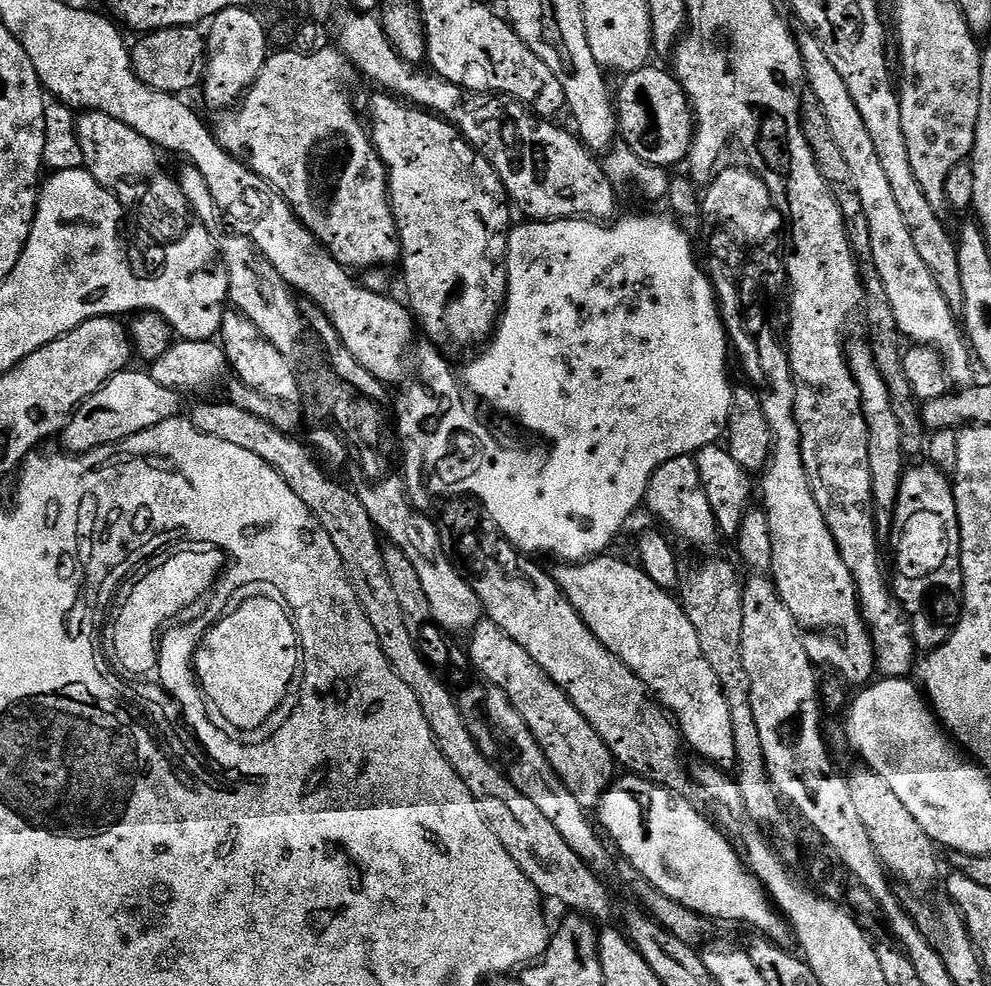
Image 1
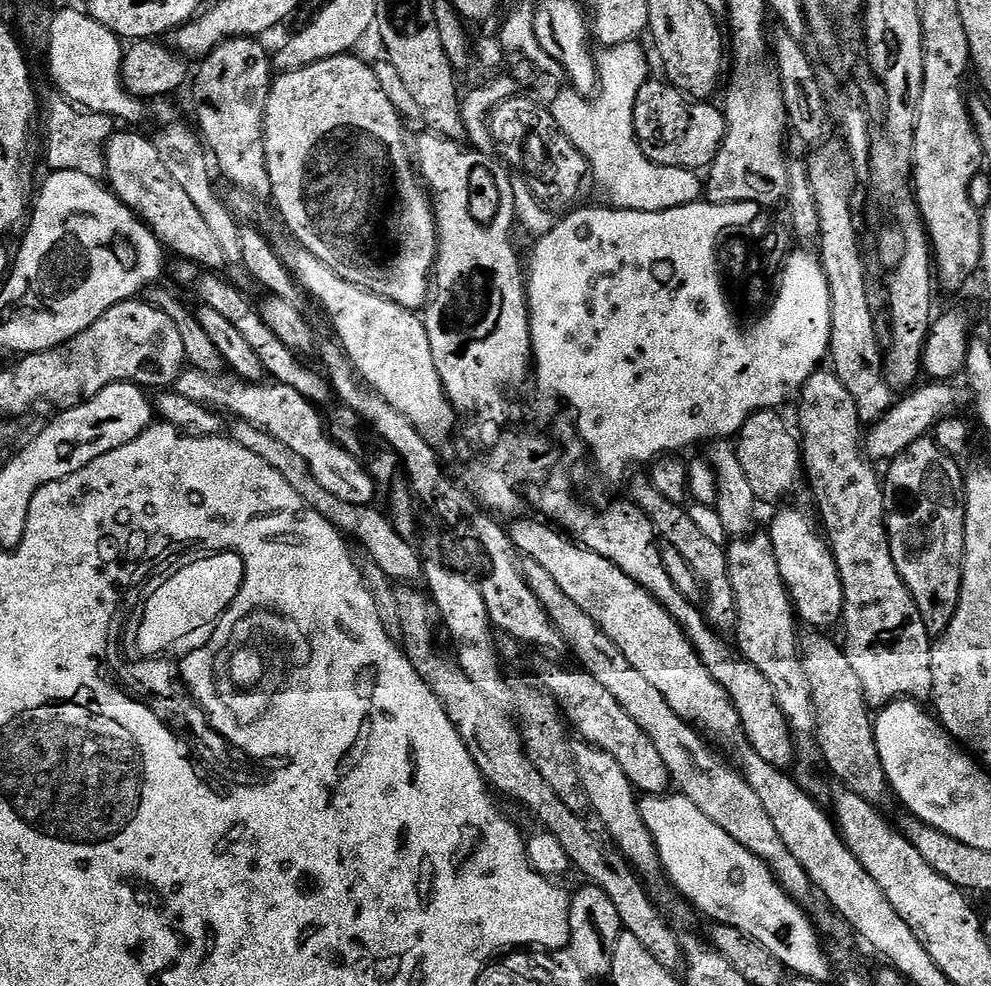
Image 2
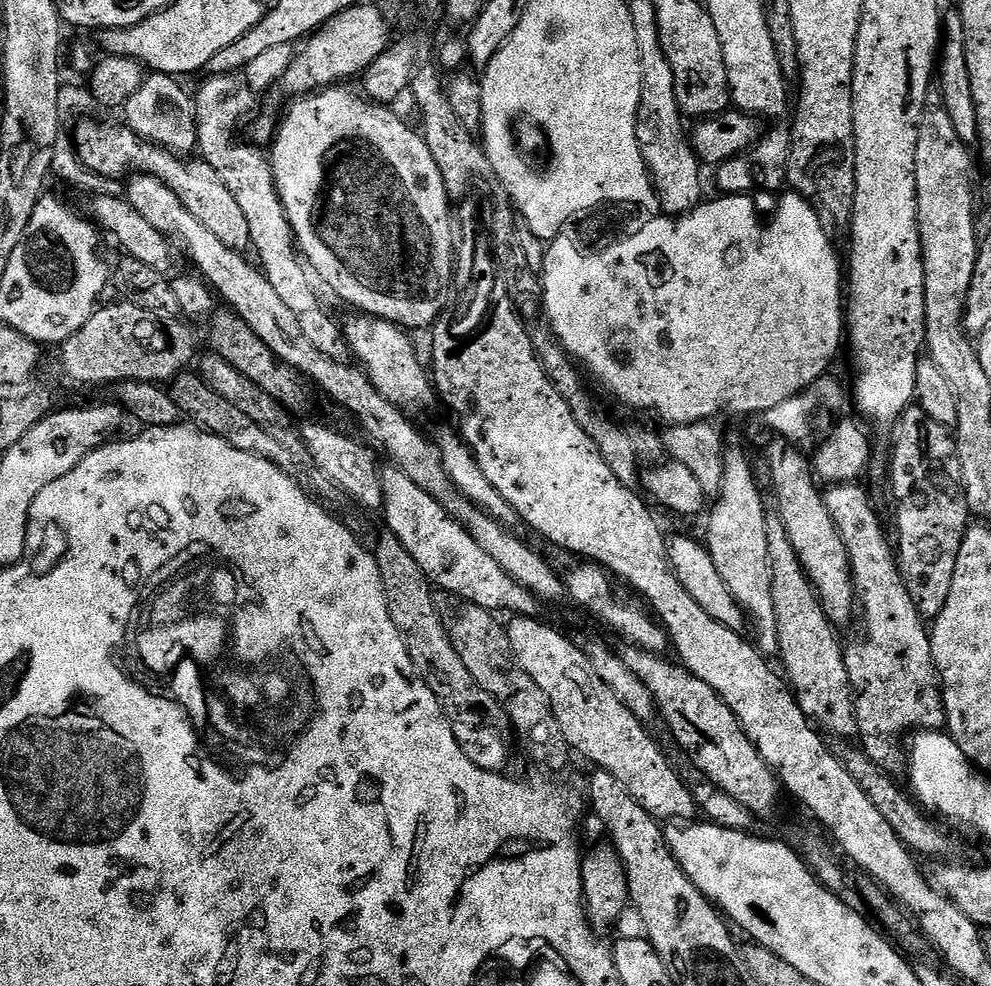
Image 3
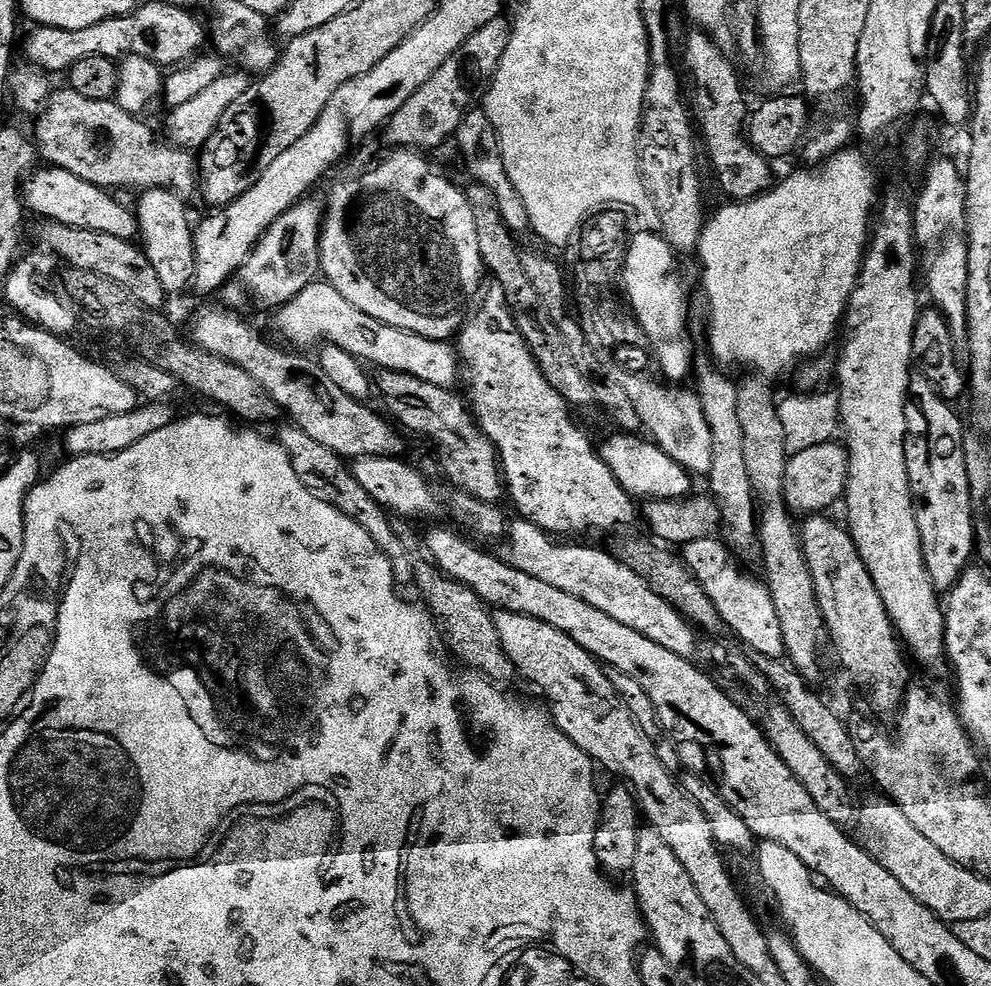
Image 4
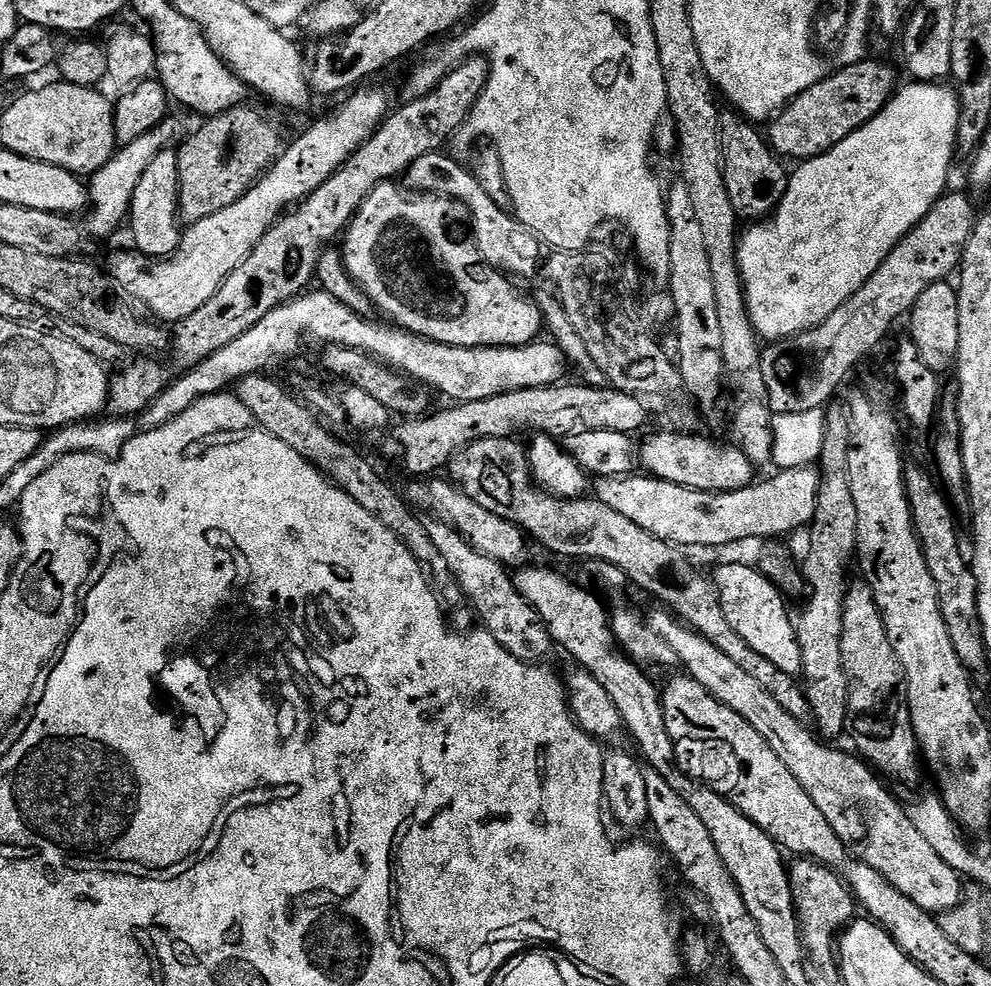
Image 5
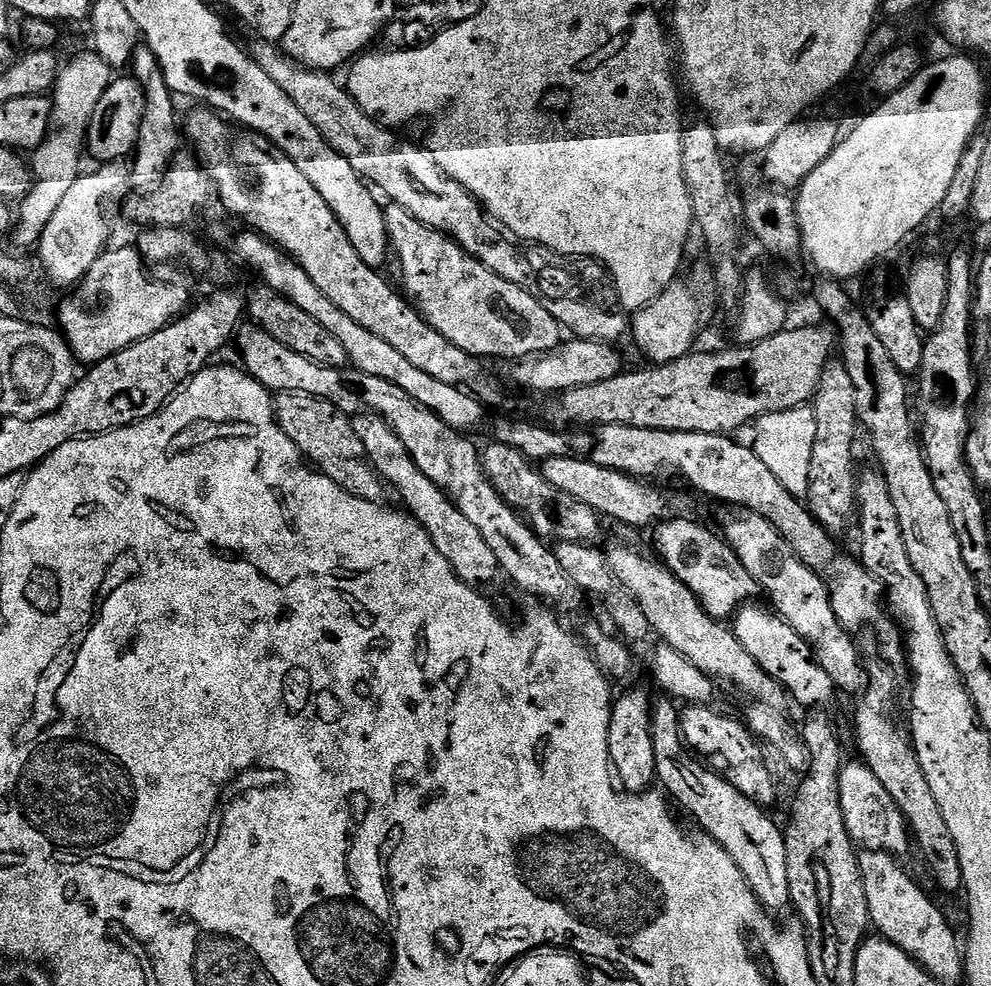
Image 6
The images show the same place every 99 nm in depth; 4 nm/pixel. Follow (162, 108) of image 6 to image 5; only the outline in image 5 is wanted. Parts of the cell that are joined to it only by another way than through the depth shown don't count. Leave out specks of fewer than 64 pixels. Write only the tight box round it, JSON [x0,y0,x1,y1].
[130,150,182,258]

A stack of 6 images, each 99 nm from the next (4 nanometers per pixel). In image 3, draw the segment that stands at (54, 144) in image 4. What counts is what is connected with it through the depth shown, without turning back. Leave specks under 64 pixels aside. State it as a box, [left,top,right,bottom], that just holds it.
[74,118,251,250]

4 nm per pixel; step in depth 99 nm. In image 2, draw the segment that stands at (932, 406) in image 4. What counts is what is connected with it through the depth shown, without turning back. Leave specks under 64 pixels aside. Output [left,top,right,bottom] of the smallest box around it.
[882,438,965,638]

